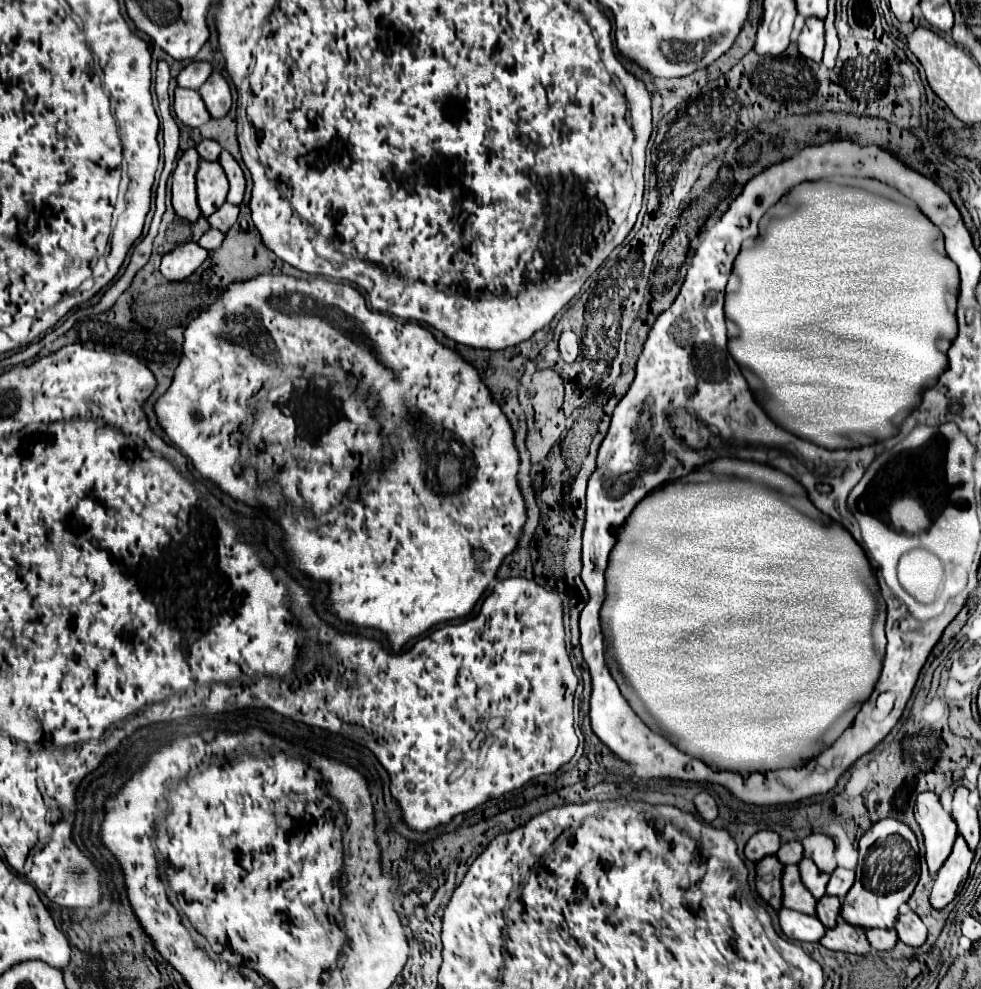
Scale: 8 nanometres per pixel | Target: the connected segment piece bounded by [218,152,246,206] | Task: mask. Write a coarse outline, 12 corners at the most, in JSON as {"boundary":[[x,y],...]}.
{"boundary":[[228,152],[218,162],[230,182],[228,202],[238,206],[244,196],[244,172]]}

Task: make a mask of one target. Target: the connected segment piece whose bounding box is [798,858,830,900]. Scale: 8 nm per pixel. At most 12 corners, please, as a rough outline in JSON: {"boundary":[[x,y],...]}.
{"boundary":[[808,858],[800,862],[802,884],[820,900],[830,874]]}

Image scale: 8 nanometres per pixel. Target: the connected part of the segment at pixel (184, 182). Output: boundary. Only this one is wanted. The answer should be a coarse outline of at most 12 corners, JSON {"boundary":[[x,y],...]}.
{"boundary":[[182,154],[172,172],[172,206],[188,222],[200,218],[196,184],[200,156]]}

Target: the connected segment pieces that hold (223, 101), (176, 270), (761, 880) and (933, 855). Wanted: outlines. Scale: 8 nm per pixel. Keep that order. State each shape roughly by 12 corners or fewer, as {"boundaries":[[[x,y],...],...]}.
{"boundaries":[[[214,70],[198,92],[212,118],[232,106],[232,92]],[[196,242],[180,244],[162,256],[160,272],[184,280],[206,260]],[[776,856],[756,864],[756,892],[782,908],[782,864]],[[932,792],[918,794],[914,818],[934,878],[952,850],[956,824]]]}

